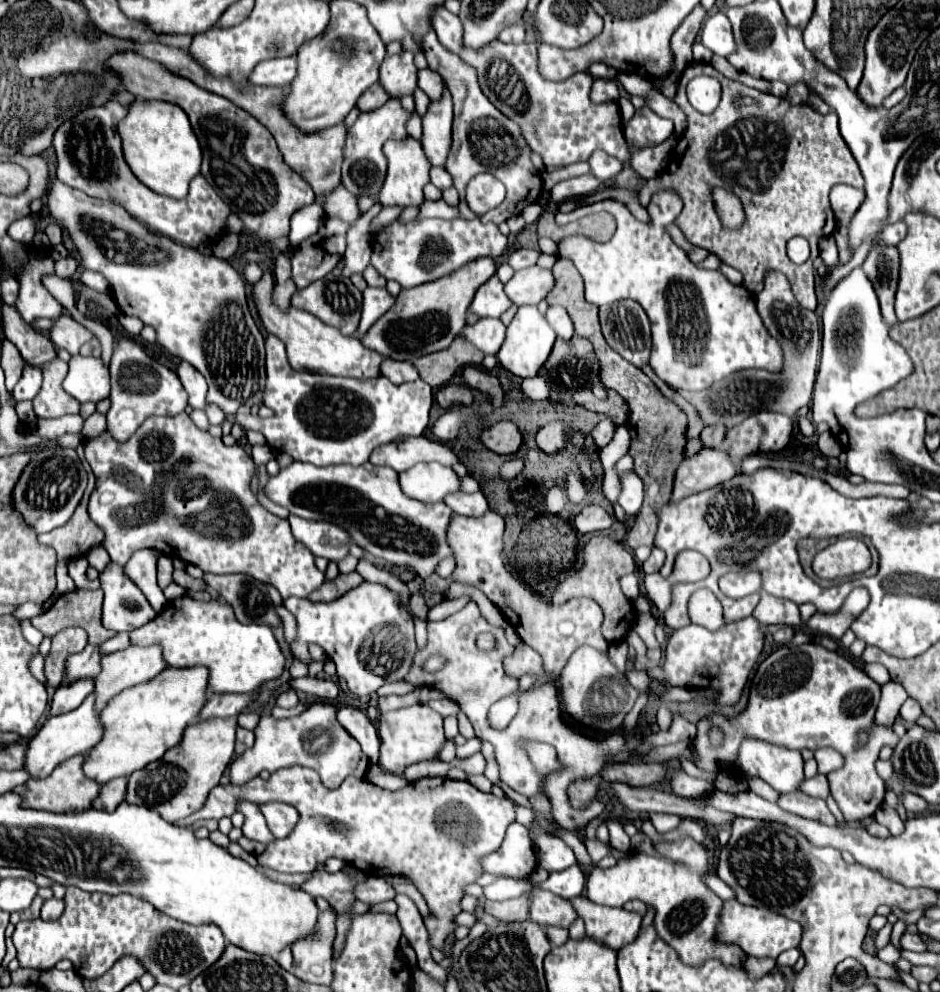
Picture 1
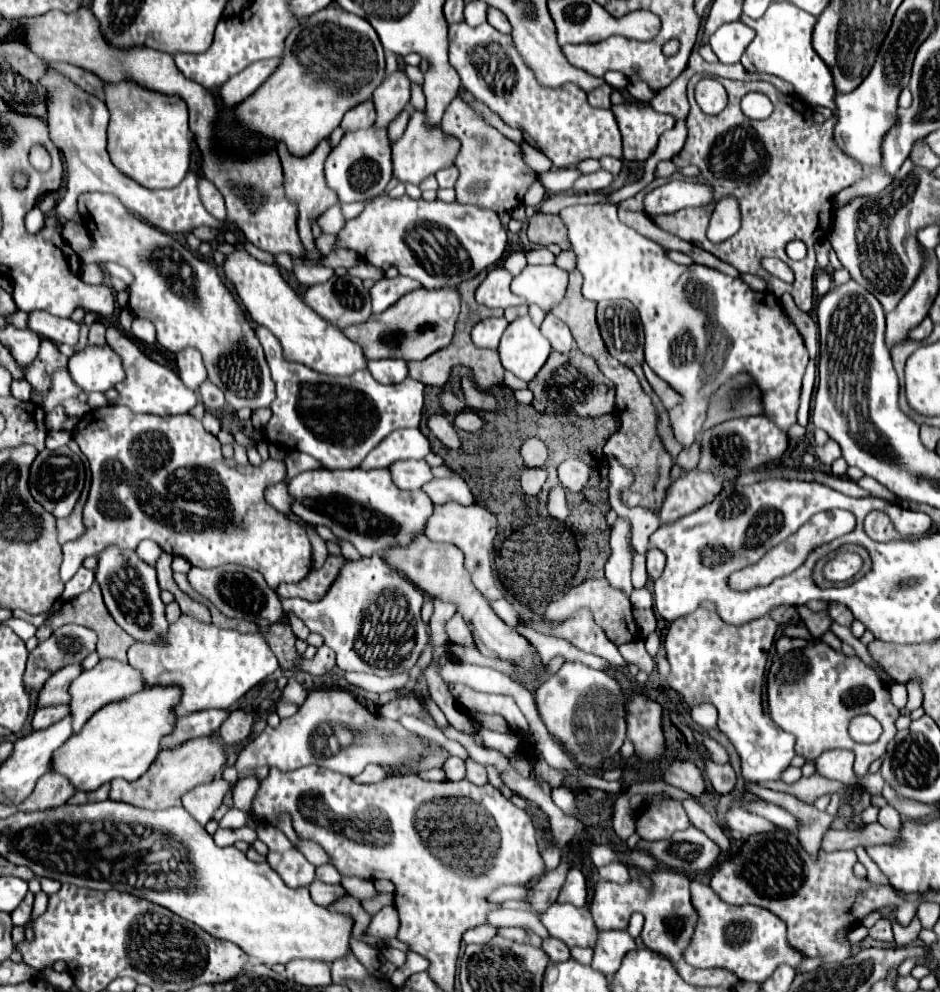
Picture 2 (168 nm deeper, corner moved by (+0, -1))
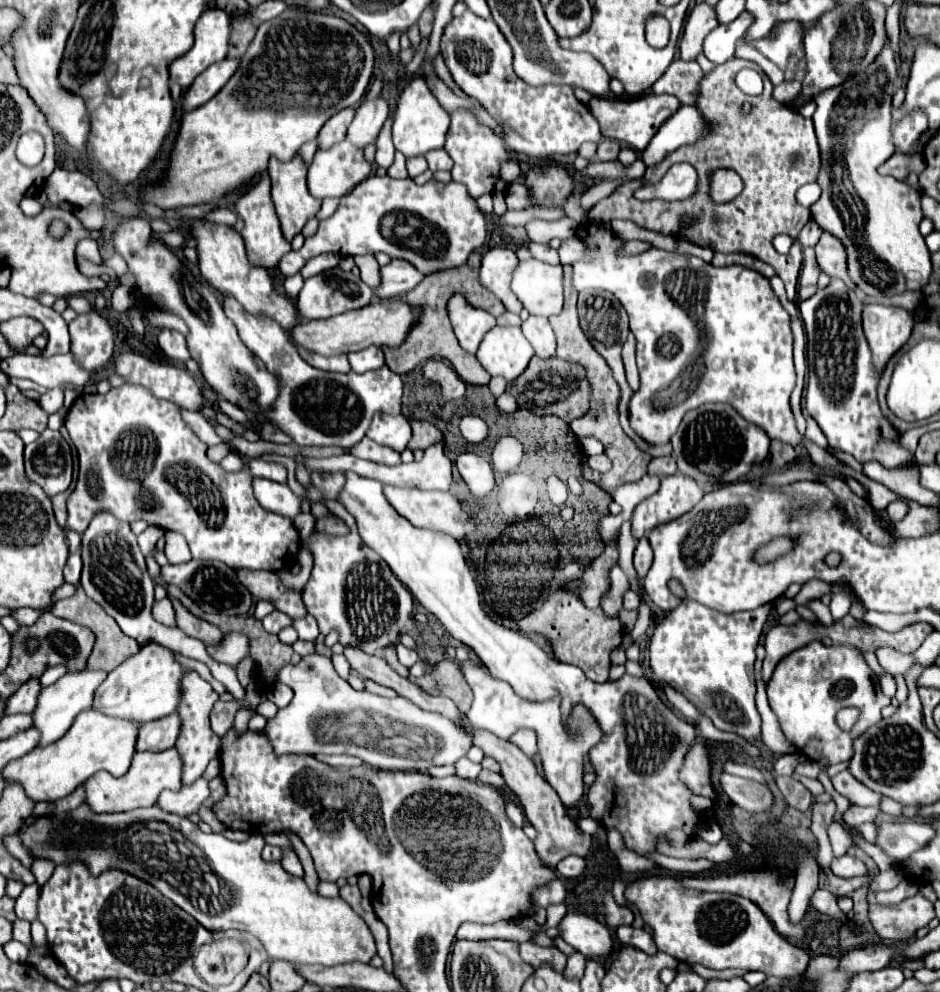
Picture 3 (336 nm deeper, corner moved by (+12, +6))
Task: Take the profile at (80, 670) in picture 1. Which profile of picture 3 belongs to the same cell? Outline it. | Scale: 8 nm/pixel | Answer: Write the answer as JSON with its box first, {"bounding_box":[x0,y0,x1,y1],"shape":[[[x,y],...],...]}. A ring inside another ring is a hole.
{"bounding_box":[4,679,40,715],"shape":[[[30,679],[28,683],[24,683],[24,685],[8,699],[4,715],[32,713],[34,707],[36,707],[38,693],[40,693],[40,681],[38,681],[38,679]]]}

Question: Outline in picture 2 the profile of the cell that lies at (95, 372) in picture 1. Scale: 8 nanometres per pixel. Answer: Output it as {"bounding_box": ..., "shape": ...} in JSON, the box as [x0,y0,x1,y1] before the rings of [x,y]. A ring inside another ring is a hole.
{"bounding_box":[68,346,124,394],"shape":[[[86,346],[68,360],[68,374],[86,394],[106,392],[124,378],[120,358],[110,350],[110,346]]]}

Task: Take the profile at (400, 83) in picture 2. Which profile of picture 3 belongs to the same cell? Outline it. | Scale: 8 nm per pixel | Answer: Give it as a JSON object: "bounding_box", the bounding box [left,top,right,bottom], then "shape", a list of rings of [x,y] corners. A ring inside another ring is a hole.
{"bounding_box":[346,97,388,147],"shape":[[[376,97],[370,103],[362,103],[356,109],[356,117],[348,127],[346,139],[356,147],[366,147],[378,139],[378,133],[388,117],[388,105],[382,97]]]}

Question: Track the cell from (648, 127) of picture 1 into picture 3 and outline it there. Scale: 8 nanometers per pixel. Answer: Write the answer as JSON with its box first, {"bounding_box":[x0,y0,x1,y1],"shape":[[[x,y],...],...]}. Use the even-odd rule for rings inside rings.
{"bounding_box":[588,95,680,151],"shape":[[[642,95],[630,101],[622,101],[622,99],[602,99],[602,97],[592,97],[588,103],[592,115],[596,117],[596,121],[600,123],[600,131],[604,137],[608,139],[616,139],[622,141],[624,145],[636,149],[636,151],[644,151],[646,145],[650,143],[650,139],[656,135],[656,131],[660,129],[660,125],[670,119],[680,107],[680,99],[674,95]]]}

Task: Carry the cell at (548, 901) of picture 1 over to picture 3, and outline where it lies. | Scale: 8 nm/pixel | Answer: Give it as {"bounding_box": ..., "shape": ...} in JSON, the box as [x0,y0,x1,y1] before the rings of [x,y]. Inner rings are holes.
{"bounding_box":[560,911,614,959],"shape":[[[570,911],[560,921],[560,929],[562,929],[562,939],[588,959],[592,957],[606,959],[614,951],[610,929],[606,927],[606,923],[602,923],[592,915]]]}

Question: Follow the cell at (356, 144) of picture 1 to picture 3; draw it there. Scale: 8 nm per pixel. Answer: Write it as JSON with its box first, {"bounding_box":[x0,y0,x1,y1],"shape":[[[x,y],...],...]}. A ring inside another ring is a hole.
{"bounding_box":[308,139,372,201],"shape":[[[344,139],[328,151],[316,151],[308,173],[310,195],[320,201],[326,197],[340,199],[352,187],[372,175],[372,165],[364,161],[362,149]]]}

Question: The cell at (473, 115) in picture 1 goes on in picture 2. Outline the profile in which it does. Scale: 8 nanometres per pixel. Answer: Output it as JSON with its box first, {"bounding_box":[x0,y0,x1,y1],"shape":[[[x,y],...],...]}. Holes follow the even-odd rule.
{"bounding_box":[440,94,538,214],"shape":[[[460,94],[446,108],[440,128],[446,136],[460,140],[460,150],[454,158],[454,166],[460,172],[456,182],[456,200],[460,204],[482,206],[486,210],[494,210],[496,214],[512,212],[516,206],[524,204],[524,194],[538,180],[538,176],[534,174],[534,170],[530,170],[530,166],[526,166],[518,144],[510,142],[494,126],[490,126],[482,118],[482,114],[478,114],[474,106],[468,104]],[[476,182],[486,182],[486,190],[470,192],[468,188]]]}

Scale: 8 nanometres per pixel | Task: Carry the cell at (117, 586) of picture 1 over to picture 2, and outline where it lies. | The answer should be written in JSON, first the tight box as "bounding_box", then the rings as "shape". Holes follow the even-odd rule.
{"bounding_box":[96,546,168,642],"shape":[[[116,546],[106,548],[98,556],[96,582],[102,588],[104,604],[118,622],[118,626],[128,632],[132,638],[142,642],[154,642],[158,636],[164,636],[168,630],[168,622],[164,616],[164,604],[160,600],[160,588],[156,582],[156,570],[144,564],[136,552],[120,552]]]}

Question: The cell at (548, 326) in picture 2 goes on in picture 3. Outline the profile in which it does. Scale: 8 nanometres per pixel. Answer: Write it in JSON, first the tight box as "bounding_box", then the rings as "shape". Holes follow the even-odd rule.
{"bounding_box":[522,317,556,359],"shape":[[[528,317],[528,321],[522,323],[522,331],[540,359],[548,359],[556,353],[556,337],[546,317]]]}

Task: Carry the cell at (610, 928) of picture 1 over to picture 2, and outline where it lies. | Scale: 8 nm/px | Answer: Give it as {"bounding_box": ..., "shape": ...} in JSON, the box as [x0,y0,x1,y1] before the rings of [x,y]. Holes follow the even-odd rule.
{"bounding_box":[592,930,638,976],"shape":[[[598,930],[592,968],[604,972],[606,976],[614,976],[622,958],[638,948],[628,930]]]}

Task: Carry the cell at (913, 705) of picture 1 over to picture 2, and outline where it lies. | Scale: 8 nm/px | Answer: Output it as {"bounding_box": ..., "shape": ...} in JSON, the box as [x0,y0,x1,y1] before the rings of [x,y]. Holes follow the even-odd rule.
{"bounding_box":[906,682,922,712],"shape":[[[908,682],[908,704],[906,704],[906,710],[912,712],[916,708],[922,706],[922,692],[920,692],[920,686],[916,682]]]}

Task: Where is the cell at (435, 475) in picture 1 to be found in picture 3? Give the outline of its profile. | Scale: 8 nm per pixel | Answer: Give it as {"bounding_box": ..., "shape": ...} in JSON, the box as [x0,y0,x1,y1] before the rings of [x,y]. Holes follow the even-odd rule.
{"bounding_box":[352,437,400,465],"shape":[[[368,437],[360,439],[352,449],[352,455],[360,457],[360,459],[368,459],[368,461],[376,461],[376,463],[384,463],[384,465],[398,465],[400,463],[400,453],[392,451],[390,447],[378,445],[374,441],[370,441]]]}

